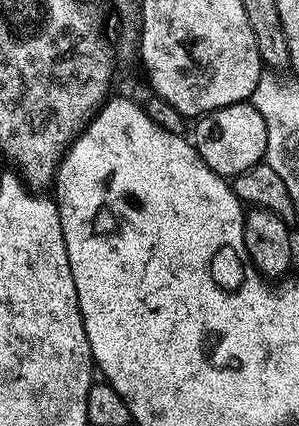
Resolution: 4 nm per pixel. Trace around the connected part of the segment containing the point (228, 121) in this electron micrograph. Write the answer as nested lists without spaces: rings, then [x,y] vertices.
[[[248,101],[227,105],[205,113],[195,122],[194,144],[198,155],[225,179],[235,179],[242,171],[261,164],[266,157],[266,123]]]

